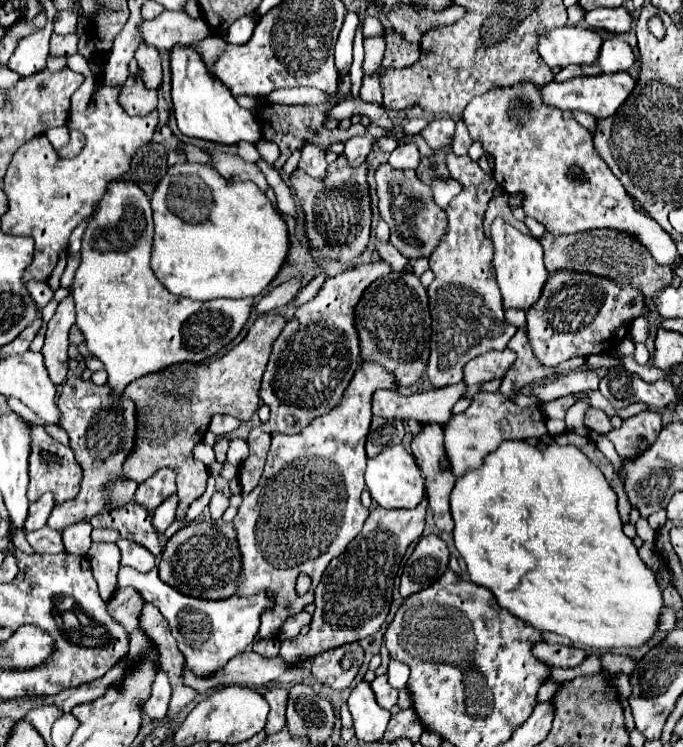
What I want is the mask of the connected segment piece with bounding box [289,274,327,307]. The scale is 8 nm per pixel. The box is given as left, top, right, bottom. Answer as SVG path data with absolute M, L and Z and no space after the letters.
M324 274L316 276L289 304L300 307L304 303L312 300L318 294L320 287L322 287L326 279L327 277Z

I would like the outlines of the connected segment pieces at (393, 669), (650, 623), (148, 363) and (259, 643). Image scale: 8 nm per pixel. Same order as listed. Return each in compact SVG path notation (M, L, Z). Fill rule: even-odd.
M390 659L388 677L390 677L390 685L396 685L396 689L404 689L406 681L408 681L408 665Z
M502 441L496 451L484 457L482 465L478 469L466 469L462 477L456 479L456 485L450 493L450 513L454 519L454 545L468 567L468 577L472 583L486 587L496 597L498 605L524 623L530 623L532 627L540 631L552 631L558 635L564 635L574 641L579 647L598 647L598 649L614 649L614 647L640 647L644 645L656 631L658 613L664 605L662 591L656 585L654 573L644 565L640 559L636 547L632 541L622 533L622 521L616 511L616 493L604 479L602 471L590 463L590 459L572 445L558 445L558 443L546 443L546 445L530 445L526 441Z
M132 181L108 183L108 189L96 203L92 219L82 235L80 265L70 291L76 307L76 327L82 331L88 351L104 363L108 383L116 393L122 393L124 387L134 379L160 371L176 361L204 361L216 355L240 333L252 311L252 299L192 301L168 293L168 289L156 281L156 275L150 269L150 249L152 209L148 195Z
M272 637L272 639L256 639L252 649L262 657L276 657L278 649L280 649L280 641L276 637Z

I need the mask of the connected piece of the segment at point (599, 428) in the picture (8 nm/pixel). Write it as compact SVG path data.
M590 407L590 409L586 411L584 425L586 425L588 429L596 431L596 433L602 433L602 435L606 435L606 433L610 433L610 431L614 429L612 423L610 423L610 419L608 419L608 415L606 415L604 411L600 411L600 409L594 409L594 407Z

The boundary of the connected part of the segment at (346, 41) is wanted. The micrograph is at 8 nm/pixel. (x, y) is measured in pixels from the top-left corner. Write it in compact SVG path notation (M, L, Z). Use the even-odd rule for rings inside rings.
M346 13L344 25L340 29L340 37L336 43L336 71L340 75L346 75L350 71L352 65L352 39L354 39L354 31L358 27L358 15L356 13Z

